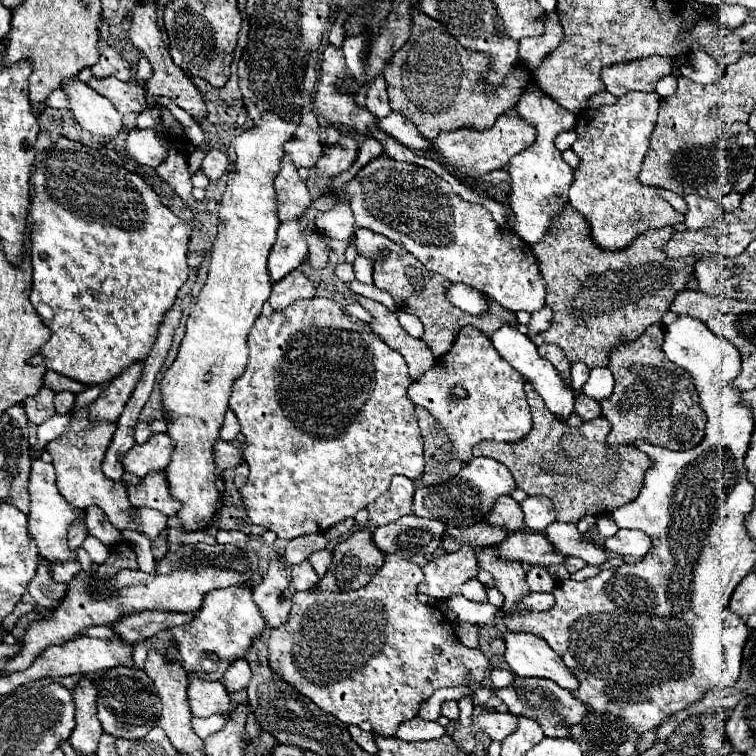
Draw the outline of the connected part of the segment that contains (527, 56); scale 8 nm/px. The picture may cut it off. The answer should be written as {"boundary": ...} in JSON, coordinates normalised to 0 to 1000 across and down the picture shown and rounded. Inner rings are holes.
{"boundary":[[[728,17],[725,28],[722,28],[720,46],[696,49],[693,54],[688,54],[688,60],[685,60],[688,78],[701,94],[706,94],[722,73],[728,73],[733,65],[738,65],[738,60],[743,54],[746,54],[746,41],[743,41],[741,25],[738,25],[735,17]]]}

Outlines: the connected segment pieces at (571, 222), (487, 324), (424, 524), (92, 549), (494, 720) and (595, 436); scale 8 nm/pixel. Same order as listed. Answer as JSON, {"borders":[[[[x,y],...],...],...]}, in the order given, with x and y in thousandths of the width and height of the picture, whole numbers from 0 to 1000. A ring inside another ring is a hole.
{"borders":[[[[746,271],[746,276],[730,290],[725,308],[712,321],[704,324],[704,335],[714,345],[714,358],[717,358],[717,366],[722,369],[722,382],[725,382],[722,401],[733,411],[728,435],[704,446],[704,451],[709,456],[717,456],[717,454],[738,456],[754,480],[767,478],[767,480],[775,480],[780,488],[802,485],[810,462],[815,462],[823,454],[833,454],[844,448],[860,430],[876,427],[876,417],[886,409],[889,396],[910,374],[918,348],[931,343],[929,337],[918,337],[918,340],[913,337],[899,343],[884,340],[878,335],[878,324],[884,321],[889,308],[892,308],[889,300],[878,300],[878,303],[847,311],[825,332],[802,332],[783,321],[772,287],[767,287],[767,282],[762,282],[757,271]]],[[[474,303],[471,327],[474,327],[474,335],[489,337],[495,343],[495,377],[500,382],[513,385],[519,390],[519,396],[524,398],[526,409],[540,411],[558,425],[561,454],[569,459],[569,464],[577,470],[577,475],[582,475],[587,467],[595,464],[595,459],[601,456],[611,433],[622,430],[622,433],[630,433],[643,446],[651,446],[661,435],[661,430],[664,433],[685,430],[683,417],[677,411],[667,409],[664,403],[659,403],[653,396],[646,396],[646,414],[638,414],[638,417],[622,417],[622,414],[614,414],[611,409],[606,409],[603,403],[598,403],[590,396],[590,382],[595,380],[595,372],[579,361],[569,361],[566,356],[561,356],[561,351],[556,351],[556,345],[550,345],[537,329],[519,321],[508,311],[492,308],[487,303]]],[[[534,681],[524,692],[500,697],[495,702],[495,718],[508,731],[529,729],[540,739],[545,734],[571,734],[582,724],[590,700],[585,689]]],[[[116,708],[116,710],[111,713],[108,724],[116,729],[116,734],[122,737],[124,745],[135,745],[135,742],[143,737],[143,724],[140,724],[135,716],[130,716],[127,710],[119,710],[119,708]]],[[[638,940],[630,948],[630,962],[638,964],[651,980],[667,980],[675,970],[683,967],[683,948],[677,943],[659,943],[659,940]]],[[[701,504],[693,507],[693,517],[706,554],[701,573],[677,586],[638,583],[627,591],[627,604],[651,604],[667,612],[680,628],[683,642],[696,655],[722,655],[733,665],[735,689],[746,692],[765,692],[772,681],[802,681],[844,657],[852,626],[865,615],[854,599],[839,589],[802,589],[807,567],[802,552],[754,565],[728,546]]]]}

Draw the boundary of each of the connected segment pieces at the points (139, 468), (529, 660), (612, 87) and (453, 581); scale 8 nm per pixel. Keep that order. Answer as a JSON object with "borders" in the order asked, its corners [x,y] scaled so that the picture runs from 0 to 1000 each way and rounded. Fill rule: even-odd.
{"borders":[[[[204,573],[190,589],[177,589],[164,604],[164,620],[180,631],[193,631],[198,623],[222,618],[222,602],[230,586],[220,573]]],[[[669,837],[667,851],[667,874],[675,880],[677,890],[688,896],[730,898],[741,909],[762,914],[762,896],[717,843],[701,837]]],[[[857,75],[831,86],[810,86],[796,91],[796,107],[802,120],[820,128],[833,120],[865,120],[868,104],[873,99],[886,99],[889,78],[884,75]]],[[[611,724],[603,731],[590,731],[566,742],[561,769],[553,774],[556,784],[563,784],[579,795],[611,787],[611,774],[632,761],[632,742],[624,724]]]]}

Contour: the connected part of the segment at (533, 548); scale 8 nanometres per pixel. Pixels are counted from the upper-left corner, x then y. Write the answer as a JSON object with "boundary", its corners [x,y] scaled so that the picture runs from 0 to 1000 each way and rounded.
{"boundary":[[[683,702],[659,721],[661,737],[675,742],[690,742],[698,747],[733,747],[746,745],[749,737],[733,726],[733,721],[717,710],[717,705]]]}

